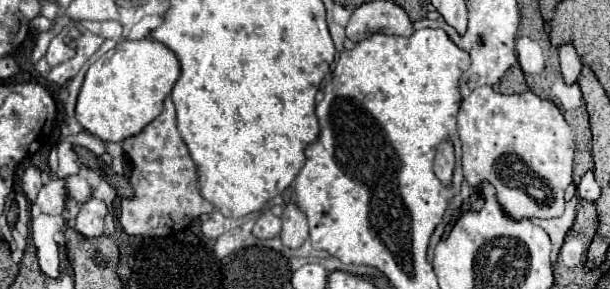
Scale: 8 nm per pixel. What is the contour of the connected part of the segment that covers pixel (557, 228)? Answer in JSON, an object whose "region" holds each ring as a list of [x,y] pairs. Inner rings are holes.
{"region":[[[573,197],[573,199],[567,203],[565,213],[563,213],[561,217],[552,219],[532,219],[535,225],[539,225],[539,227],[543,227],[543,229],[547,231],[547,235],[549,235],[549,239],[551,239],[551,262],[553,264],[557,261],[567,231],[569,231],[571,225],[573,225],[573,219],[575,219],[575,205],[577,205],[577,197]]]}

